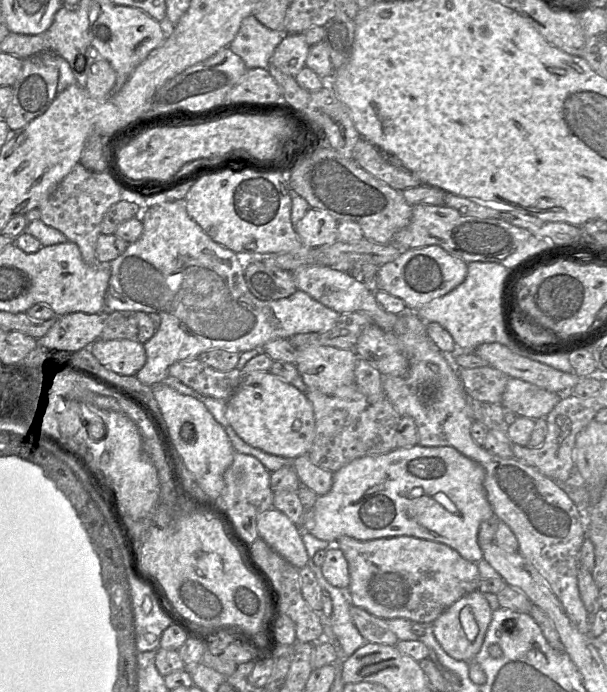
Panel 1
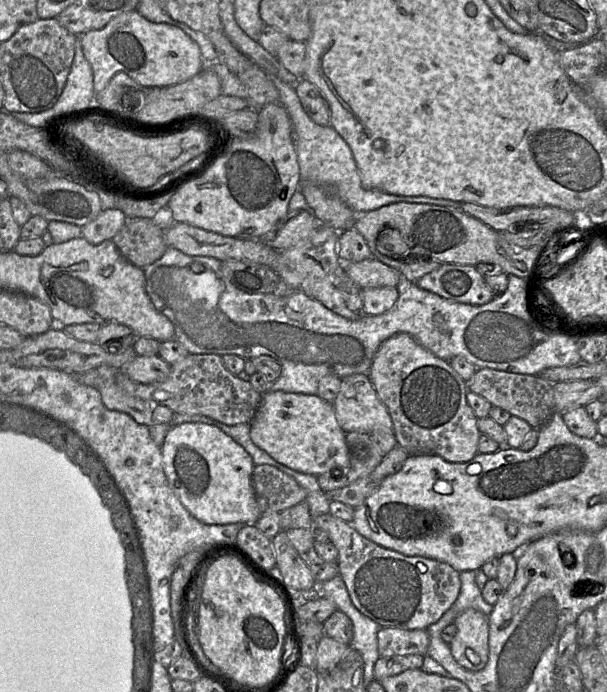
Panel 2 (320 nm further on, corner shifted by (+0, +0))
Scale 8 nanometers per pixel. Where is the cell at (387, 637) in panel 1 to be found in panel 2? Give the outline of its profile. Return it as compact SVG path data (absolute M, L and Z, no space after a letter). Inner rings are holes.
M381 628L377 633L379 657L396 655L425 656L429 647L426 629Z

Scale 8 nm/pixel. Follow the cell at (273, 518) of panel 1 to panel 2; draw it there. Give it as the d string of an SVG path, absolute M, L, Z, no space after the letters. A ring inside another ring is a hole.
M201 422L172 426L161 453L169 486L196 519L205 524L255 525L261 516L252 486L255 464L250 454L221 429Z

